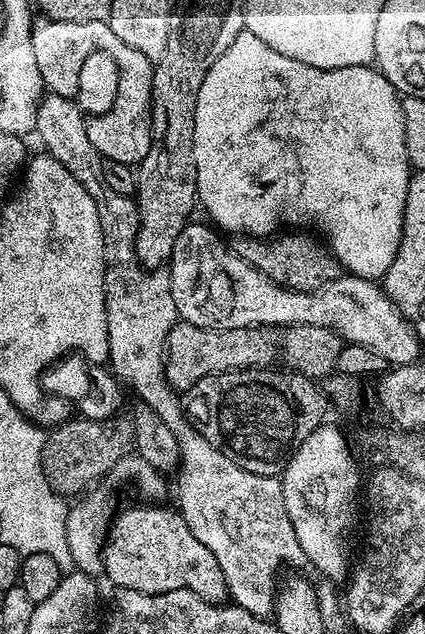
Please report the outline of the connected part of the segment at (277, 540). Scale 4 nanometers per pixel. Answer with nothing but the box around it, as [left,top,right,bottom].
[35,94,304,618]

